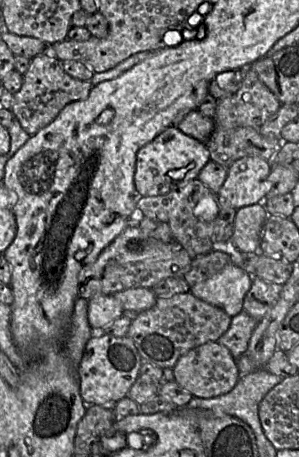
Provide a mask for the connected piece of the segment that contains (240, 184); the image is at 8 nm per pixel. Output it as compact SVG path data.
M257 156L236 160L228 167L226 180L218 192L221 207L222 201L236 210L263 203L270 191L269 176L272 168L272 161Z

